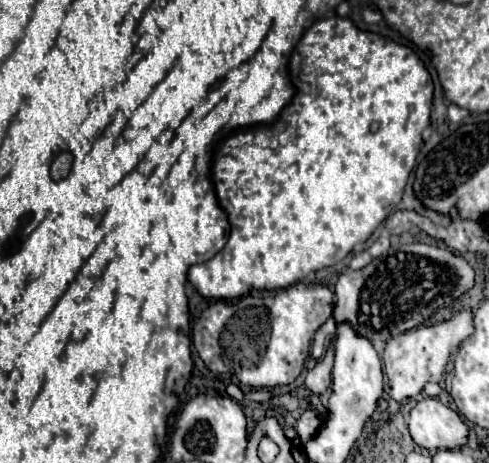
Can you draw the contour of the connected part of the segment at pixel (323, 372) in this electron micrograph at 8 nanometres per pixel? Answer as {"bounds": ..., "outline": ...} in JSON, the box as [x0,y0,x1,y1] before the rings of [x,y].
{"bounds":[305,347,333,395],"outline":[[[329,347],[327,353],[307,373],[307,377],[305,377],[307,389],[317,395],[323,395],[331,385],[331,369],[333,369],[333,347]]]}

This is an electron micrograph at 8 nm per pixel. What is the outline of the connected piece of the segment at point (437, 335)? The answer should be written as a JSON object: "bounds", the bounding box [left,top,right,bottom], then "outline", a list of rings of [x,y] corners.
{"bounds":[383,311,473,403],"outline":[[[461,311],[453,319],[447,319],[443,323],[431,327],[417,327],[393,337],[383,351],[383,363],[391,385],[391,397],[401,403],[409,397],[417,397],[423,391],[425,383],[429,381],[439,383],[443,379],[451,351],[455,351],[459,343],[467,339],[471,333],[473,333],[473,317],[469,311]]]}

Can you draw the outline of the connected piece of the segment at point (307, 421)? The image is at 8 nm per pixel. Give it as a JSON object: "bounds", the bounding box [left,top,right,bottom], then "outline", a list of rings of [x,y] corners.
{"bounds":[297,409,321,443],"outline":[[[307,409],[297,421],[297,433],[299,433],[301,443],[307,443],[319,431],[319,427],[321,427],[319,413],[315,409]]]}

